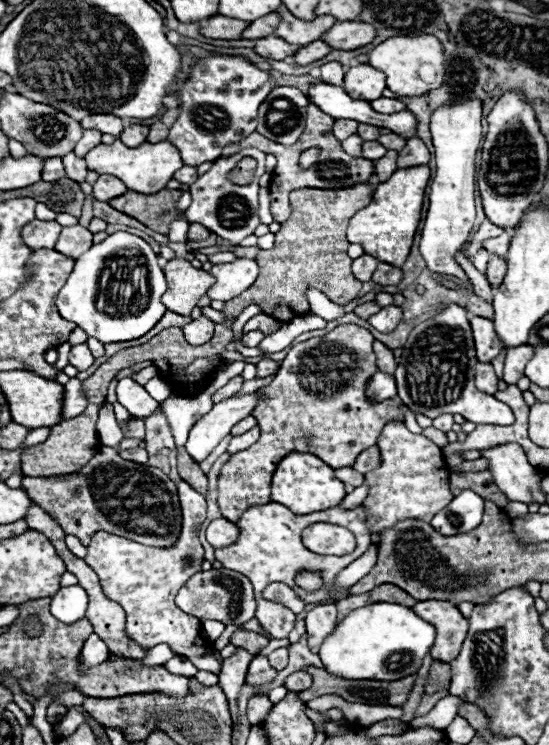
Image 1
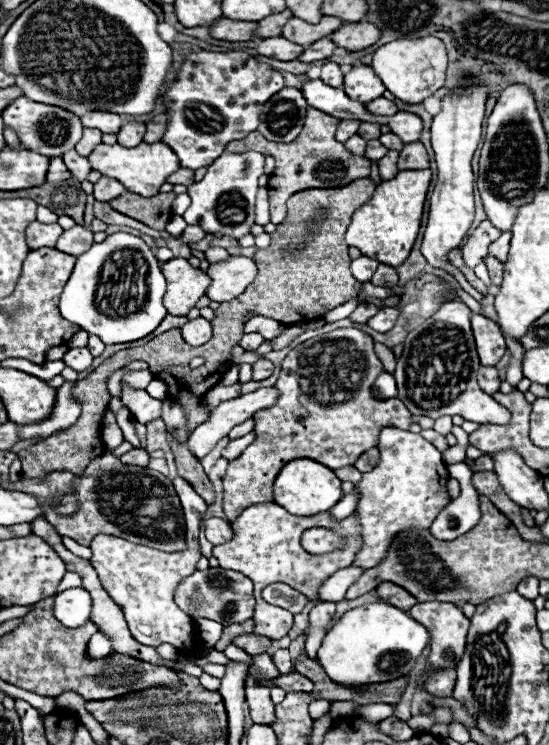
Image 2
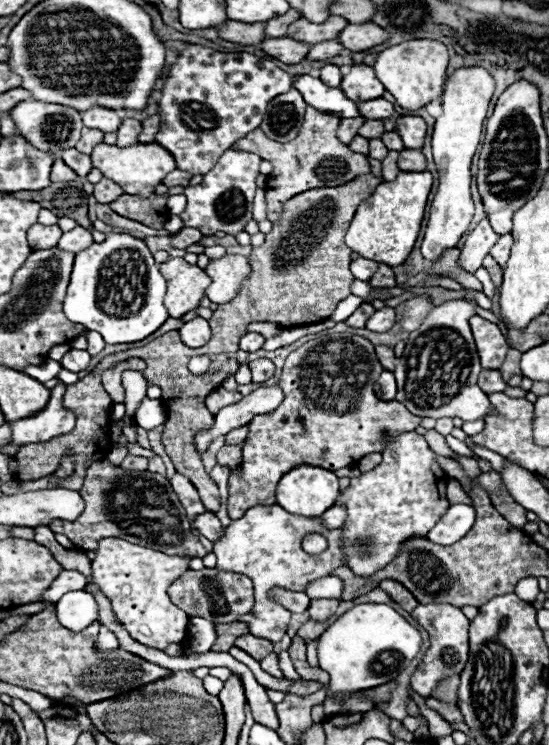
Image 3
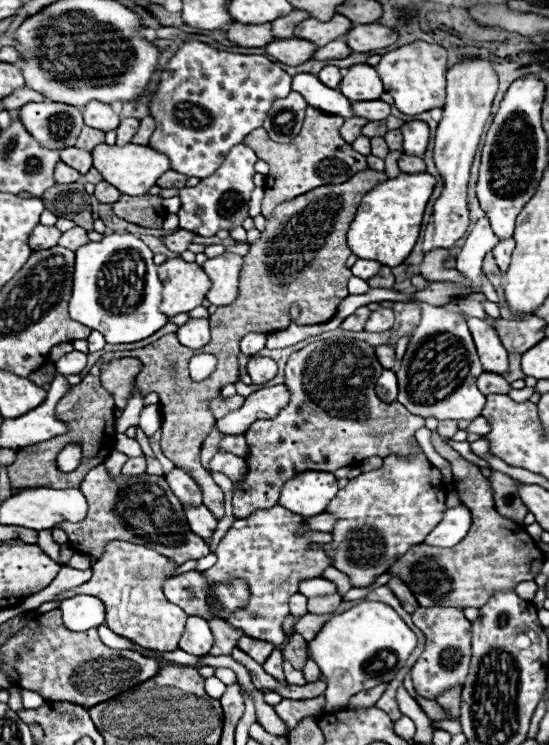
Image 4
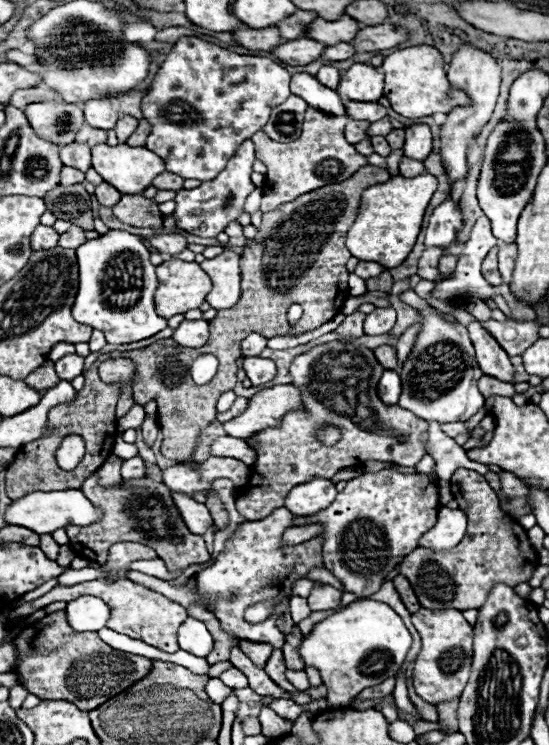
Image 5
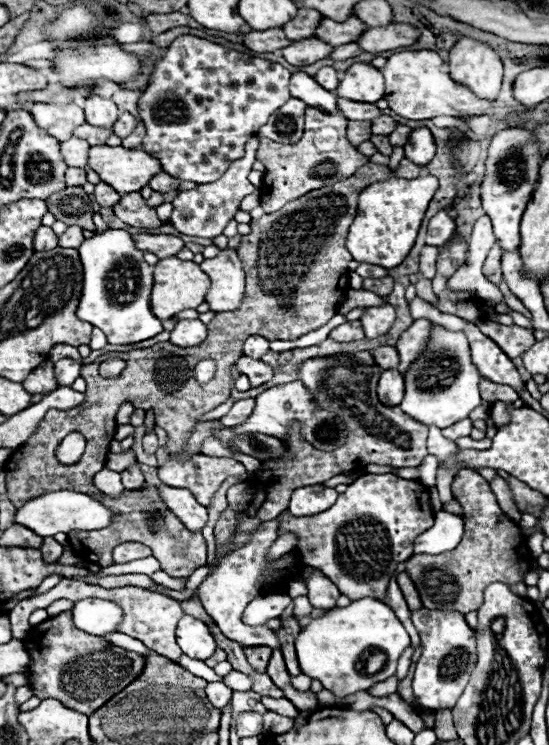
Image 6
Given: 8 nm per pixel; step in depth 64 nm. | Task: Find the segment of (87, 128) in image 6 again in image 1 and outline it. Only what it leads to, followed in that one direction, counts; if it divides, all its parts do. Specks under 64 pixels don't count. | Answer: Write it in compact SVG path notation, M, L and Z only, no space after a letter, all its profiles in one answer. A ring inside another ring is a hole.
M84 130L84 136L80 138L80 142L74 148L76 156L84 158L92 148L96 148L100 144L100 138L102 138L102 132L98 132L98 130Z

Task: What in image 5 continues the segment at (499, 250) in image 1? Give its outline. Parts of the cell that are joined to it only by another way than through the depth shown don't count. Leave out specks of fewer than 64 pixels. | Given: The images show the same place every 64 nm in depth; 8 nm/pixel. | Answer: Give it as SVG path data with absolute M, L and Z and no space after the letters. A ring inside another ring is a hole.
M500 244L498 262L500 262L500 274L506 284L508 284L508 280L512 280L514 260L516 260L516 244Z

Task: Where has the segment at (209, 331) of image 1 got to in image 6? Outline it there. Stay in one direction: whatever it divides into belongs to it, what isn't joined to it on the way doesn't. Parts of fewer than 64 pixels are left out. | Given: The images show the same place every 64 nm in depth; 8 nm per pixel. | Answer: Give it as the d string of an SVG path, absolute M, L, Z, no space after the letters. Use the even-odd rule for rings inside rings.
M180 320L170 332L170 342L176 346L198 346L206 338L206 324L200 320Z

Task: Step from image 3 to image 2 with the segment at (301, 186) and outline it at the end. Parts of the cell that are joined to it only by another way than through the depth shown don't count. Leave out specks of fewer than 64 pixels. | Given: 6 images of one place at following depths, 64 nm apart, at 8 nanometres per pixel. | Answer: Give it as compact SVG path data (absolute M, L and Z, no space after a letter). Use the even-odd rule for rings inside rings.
M308 106L304 118L304 128L302 128L300 136L294 142L286 144L286 148L282 148L282 144L278 144L278 142L266 140L258 130L250 132L250 136L246 136L242 140L234 140L226 146L226 152L254 150L264 156L272 156L276 160L276 168L270 174L270 182L268 182L272 224L280 224L286 218L286 200L300 190L340 188L340 186L346 186L358 178L370 176L370 160L364 156L350 154L348 148L344 148L344 144L334 138L338 122L340 122L338 118Z

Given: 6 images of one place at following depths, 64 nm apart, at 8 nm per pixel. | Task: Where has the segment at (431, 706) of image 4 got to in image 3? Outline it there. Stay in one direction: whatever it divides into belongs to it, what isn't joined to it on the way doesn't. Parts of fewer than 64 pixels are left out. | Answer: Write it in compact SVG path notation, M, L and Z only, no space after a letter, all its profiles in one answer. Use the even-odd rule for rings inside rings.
M426 698L424 702L426 702L428 708L436 710L444 720L448 720L448 722L462 722L462 714L460 714L458 706L454 706L454 704L446 704L446 702L440 702L440 700L436 700L436 698Z

